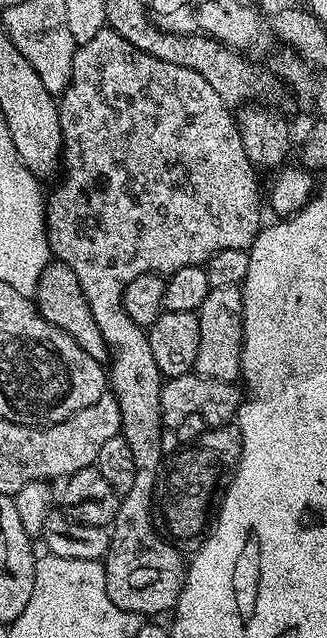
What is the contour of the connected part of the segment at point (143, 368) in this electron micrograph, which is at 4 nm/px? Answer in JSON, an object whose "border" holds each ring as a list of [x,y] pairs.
{"border":[[[104,27],[96,38],[88,38],[88,42],[77,45],[74,49],[72,58],[72,78],[67,88],[60,93],[58,100],[58,113],[60,114],[60,130],[62,131],[62,159],[64,161],[64,176],[66,172],[66,181],[55,190],[49,193],[46,205],[46,237],[50,239],[50,251],[53,259],[62,260],[72,270],[76,270],[76,278],[80,281],[80,290],[88,302],[88,310],[92,310],[92,318],[96,326],[100,328],[103,342],[106,343],[109,355],[112,359],[108,364],[108,388],[116,397],[120,406],[122,415],[121,437],[128,442],[128,450],[132,450],[132,462],[134,463],[134,477],[132,486],[128,486],[126,492],[121,493],[118,502],[118,513],[114,519],[112,527],[109,529],[110,545],[104,557],[104,567],[106,570],[106,589],[108,598],[116,602],[125,612],[137,612],[143,617],[150,618],[153,612],[169,613],[175,607],[182,593],[182,588],[186,584],[186,570],[188,560],[179,549],[175,548],[161,532],[158,531],[155,522],[152,505],[154,503],[154,487],[158,471],[162,469],[164,451],[162,452],[162,432],[164,425],[162,422],[162,407],[160,406],[160,394],[164,377],[162,371],[156,366],[156,360],[152,358],[152,348],[147,329],[141,328],[124,310],[122,295],[132,282],[132,278],[140,278],[140,274],[156,272],[159,274],[169,274],[180,270],[184,266],[193,264],[205,265],[208,260],[213,258],[218,251],[249,249],[254,239],[264,227],[262,221],[262,208],[264,212],[264,196],[258,193],[258,180],[254,163],[248,158],[248,154],[242,145],[240,130],[235,113],[231,105],[226,104],[208,86],[208,82],[196,70],[188,70],[184,66],[176,66],[172,62],[160,62],[160,58],[152,58],[144,50],[138,50],[132,46],[132,42],[126,42],[120,38],[110,28]]]}

